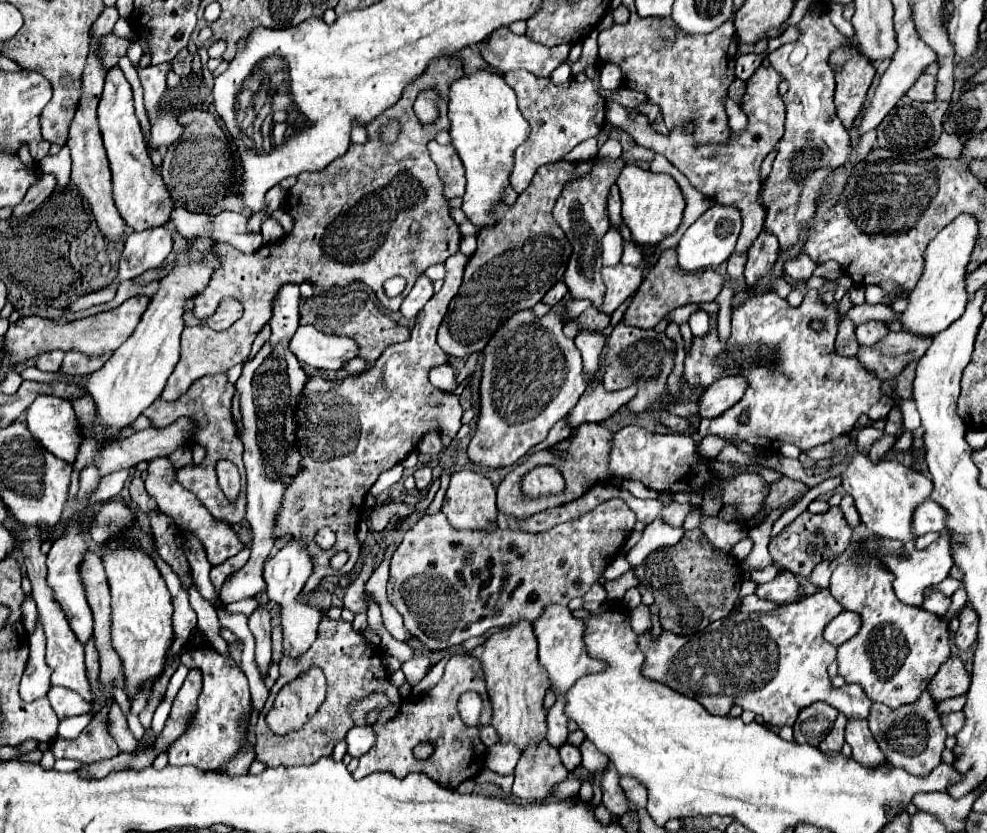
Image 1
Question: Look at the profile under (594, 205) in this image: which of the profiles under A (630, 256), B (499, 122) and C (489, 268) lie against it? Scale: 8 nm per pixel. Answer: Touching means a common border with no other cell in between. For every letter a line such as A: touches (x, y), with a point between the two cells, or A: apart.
A: apart
B: apart
C: touches (559, 224)

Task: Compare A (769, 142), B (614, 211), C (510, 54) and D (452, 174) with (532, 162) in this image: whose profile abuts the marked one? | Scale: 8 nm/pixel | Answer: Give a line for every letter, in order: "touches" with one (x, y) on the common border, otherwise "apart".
A: touches (605, 111)
B: apart
C: touches (527, 71)
D: apart

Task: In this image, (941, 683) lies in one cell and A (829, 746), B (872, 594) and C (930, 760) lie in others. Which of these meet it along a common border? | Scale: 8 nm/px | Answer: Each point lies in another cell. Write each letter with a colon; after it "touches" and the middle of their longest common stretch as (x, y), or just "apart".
A: apart
B: touches (938, 669)
C: touches (930, 695)

